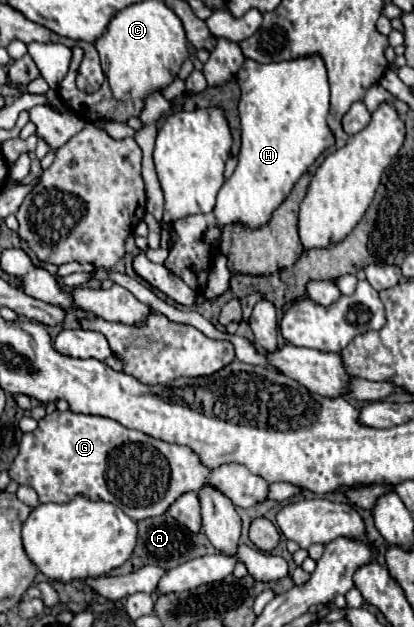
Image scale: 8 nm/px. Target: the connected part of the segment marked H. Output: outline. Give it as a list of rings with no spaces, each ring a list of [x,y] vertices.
[[[318,54],[270,64],[244,60],[236,76],[242,90],[238,104],[242,130],[238,166],[218,192],[218,202],[210,214],[186,216],[172,224],[178,232],[178,242],[170,248],[166,268],[198,294],[206,290],[208,272],[212,268],[210,260],[214,258],[214,240],[220,238],[222,226],[242,222],[250,224],[250,228],[258,228],[266,224],[274,208],[290,194],[296,180],[322,150],[334,144],[334,136],[326,124],[330,88],[324,60]]]

